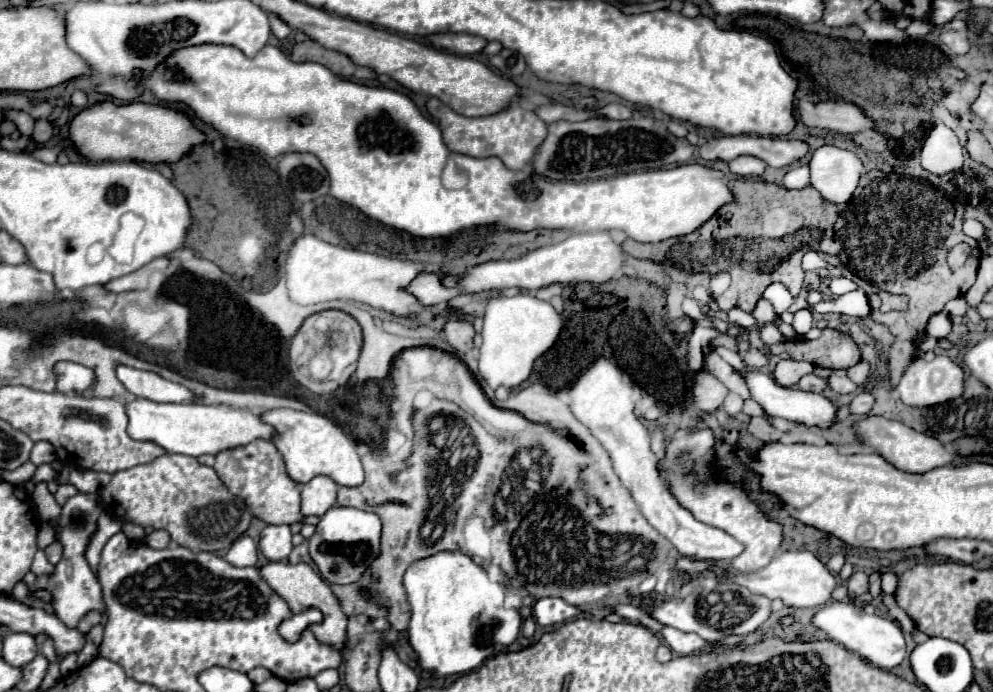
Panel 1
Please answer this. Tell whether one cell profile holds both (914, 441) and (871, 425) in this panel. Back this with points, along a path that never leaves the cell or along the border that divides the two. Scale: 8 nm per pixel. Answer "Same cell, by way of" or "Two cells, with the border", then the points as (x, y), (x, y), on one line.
Same cell, by way of (902, 436)

